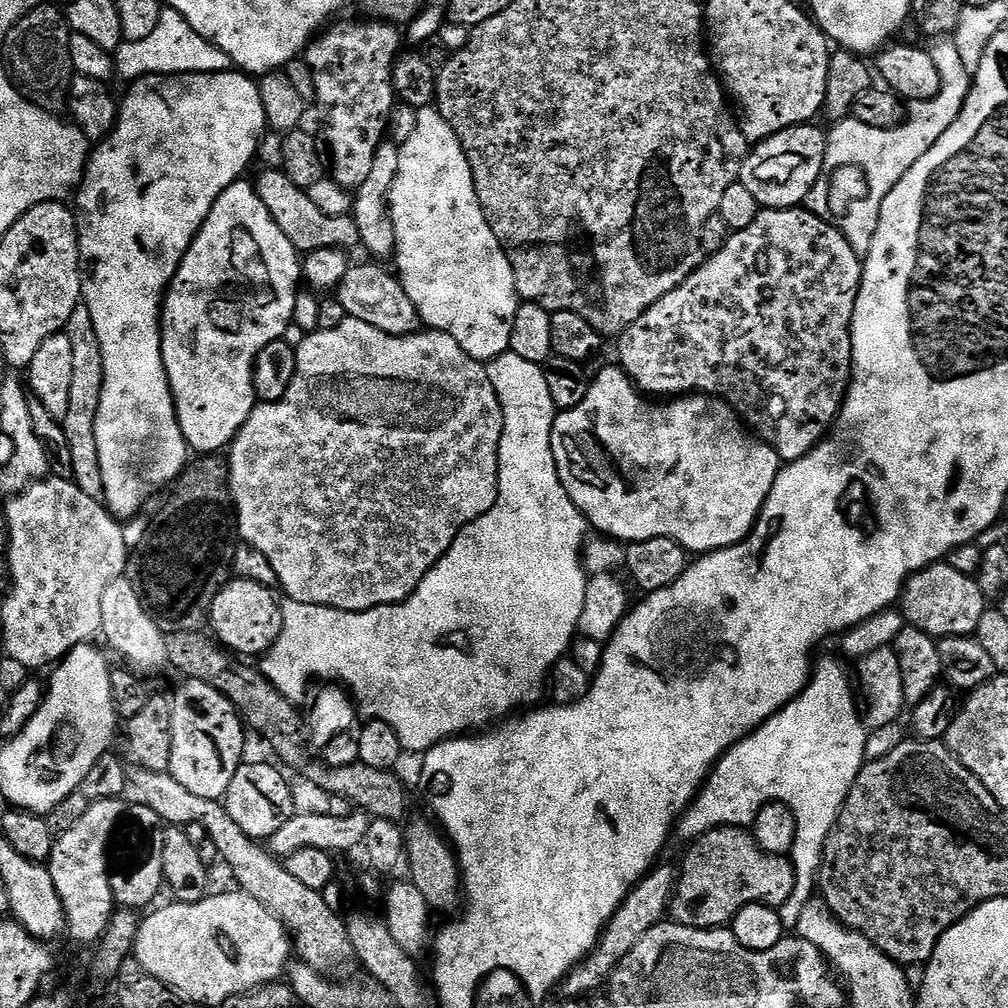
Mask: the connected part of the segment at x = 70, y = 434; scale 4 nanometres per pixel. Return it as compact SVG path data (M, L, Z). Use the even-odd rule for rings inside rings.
M82 302L74 310L74 314L70 314L66 331L70 338L70 346L74 346L74 379L70 382L70 410L66 410L66 418L62 422L66 442L70 442L71 479L90 498L103 501L102 465L98 462L98 438L94 438L94 426L102 398L104 363L102 346L98 342L98 330L94 330L94 318L90 318L90 310Z

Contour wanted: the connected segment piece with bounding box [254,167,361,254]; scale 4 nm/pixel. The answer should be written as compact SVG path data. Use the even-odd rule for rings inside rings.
M265 167L262 172L264 173L254 180L258 198L262 198L266 210L270 210L274 222L278 222L282 234L286 234L286 238L290 238L297 253L307 254L314 250L326 250L327 248L352 250L352 247L355 245L357 247L361 243L360 231L351 215L322 214L322 210L318 210L318 206L314 206L307 191L298 187L294 182L290 182L290 178L283 170Z

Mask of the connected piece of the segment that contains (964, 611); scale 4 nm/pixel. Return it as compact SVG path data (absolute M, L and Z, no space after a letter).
M947 562L931 564L929 568L908 577L902 593L905 621L933 638L973 635L978 622L982 622L985 610L986 597L980 588L979 579L958 574L958 570L954 570L954 566Z

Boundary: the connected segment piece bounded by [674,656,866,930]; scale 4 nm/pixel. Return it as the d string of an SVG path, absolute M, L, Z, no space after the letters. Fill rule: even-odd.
M832 656L825 660L817 659L807 686L785 708L775 712L749 736L743 736L730 751L721 756L696 799L688 805L675 825L675 839L695 842L711 828L748 828L755 822L758 810L762 810L764 804L775 802L787 806L794 814L796 823L796 837L790 853L792 865L796 867L796 885L794 894L786 898L778 911L785 929L794 930L798 926L798 918L802 918L802 910L806 910L806 902L813 900L817 891L824 847L836 824L840 808L866 763L864 735L866 729L858 711L853 681L852 684L848 681L847 670Z

